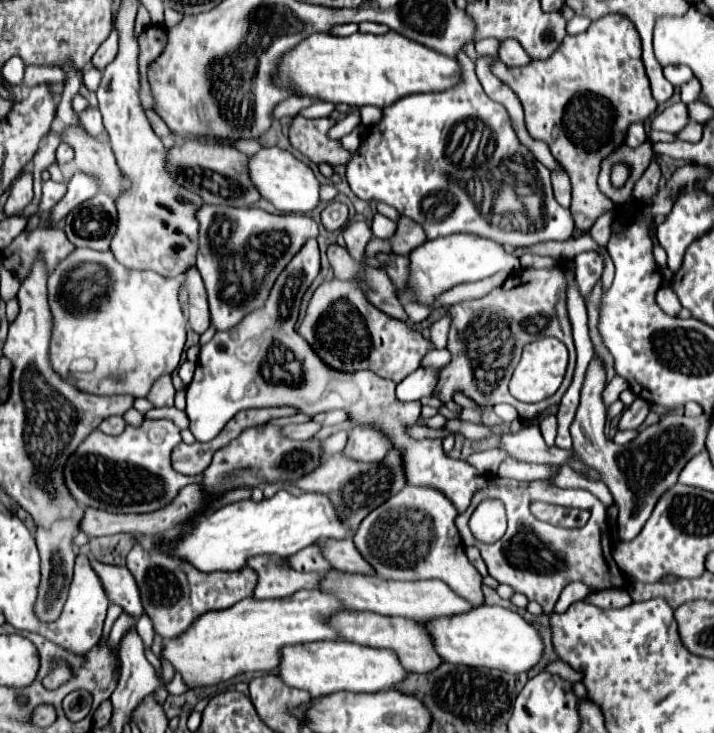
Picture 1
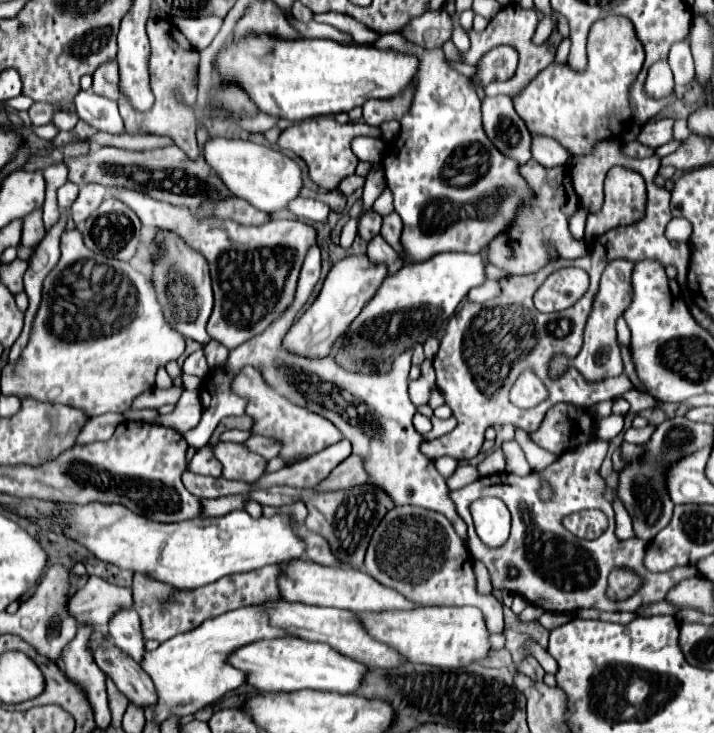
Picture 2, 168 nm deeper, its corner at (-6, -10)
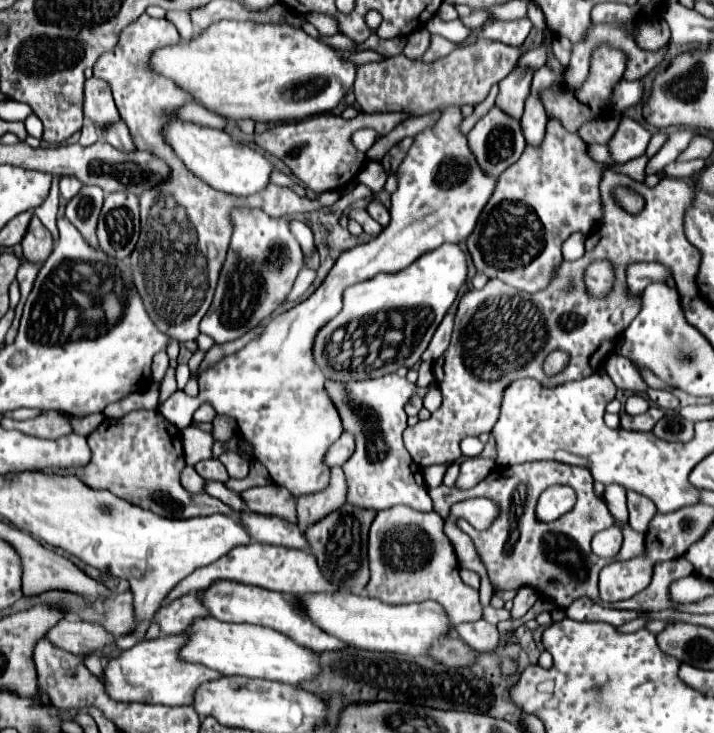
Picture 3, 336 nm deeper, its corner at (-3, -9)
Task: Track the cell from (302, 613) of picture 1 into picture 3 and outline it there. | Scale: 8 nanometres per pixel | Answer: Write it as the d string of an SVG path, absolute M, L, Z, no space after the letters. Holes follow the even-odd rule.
M163 635L153 641L143 639L135 647L121 651L103 667L103 687L107 695L115 701L173 701L173 705L191 705L195 689L221 675L205 665L179 661L177 653L183 647L183 641L183 635Z

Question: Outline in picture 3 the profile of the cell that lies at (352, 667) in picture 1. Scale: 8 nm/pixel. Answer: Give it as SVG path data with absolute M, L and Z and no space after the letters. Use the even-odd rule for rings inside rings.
M199 617L185 629L185 635L187 641L183 643L183 649L179 649L179 659L201 663L221 675L257 677L289 685L299 685L301 681L319 675L319 659L311 649L297 645L293 639L279 635L269 627L235 625L217 621L215 617Z

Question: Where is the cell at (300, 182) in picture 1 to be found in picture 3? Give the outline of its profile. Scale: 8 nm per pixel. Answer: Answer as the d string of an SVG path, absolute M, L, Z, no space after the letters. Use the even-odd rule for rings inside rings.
M173 119L167 121L167 125L163 125L163 139L167 141L167 145L171 145L173 153L195 177L219 191L233 195L253 195L269 183L273 165L261 153L253 151L247 145L241 145L221 129L211 129L191 121Z

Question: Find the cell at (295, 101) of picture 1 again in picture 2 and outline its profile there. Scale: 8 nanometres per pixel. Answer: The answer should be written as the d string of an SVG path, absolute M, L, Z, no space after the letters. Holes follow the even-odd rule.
M256 114L252 118L244 118L244 120L238 120L238 124L248 130L248 132L268 132L270 128L274 128L278 122L278 118L270 116L270 114Z

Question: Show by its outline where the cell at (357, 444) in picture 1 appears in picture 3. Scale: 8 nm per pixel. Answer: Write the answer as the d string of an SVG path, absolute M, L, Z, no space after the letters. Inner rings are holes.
M341 467L331 469L331 485L313 495L303 495L297 499L297 519L299 519L299 531L305 533L307 525L327 517L327 513L333 513L345 503L347 497L347 483Z

